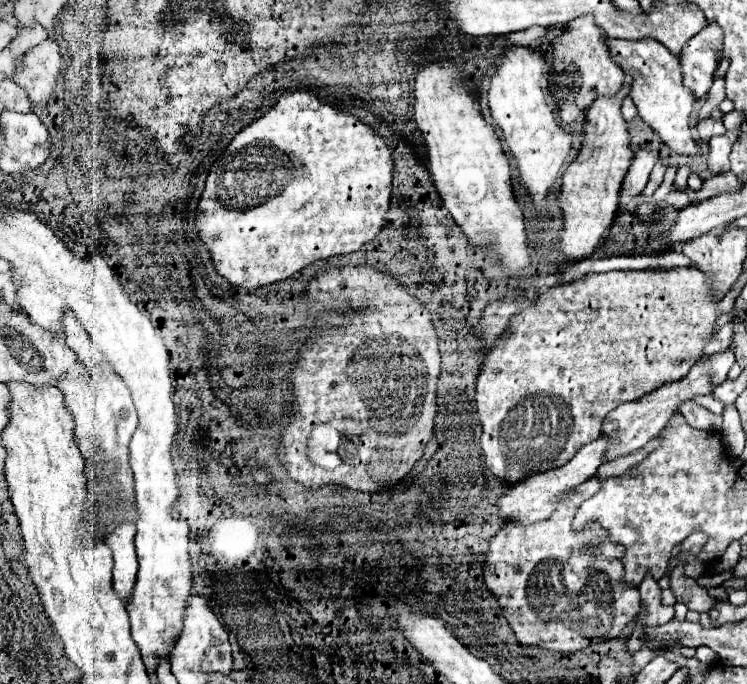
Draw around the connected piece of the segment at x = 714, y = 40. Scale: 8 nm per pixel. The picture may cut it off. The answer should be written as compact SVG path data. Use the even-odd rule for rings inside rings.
M709 24L703 28L703 32L695 34L687 48L683 48L679 56L679 64L683 68L683 84L695 92L695 98L701 100L711 84L713 84L713 72L717 68L717 52L723 46L723 32L717 24Z

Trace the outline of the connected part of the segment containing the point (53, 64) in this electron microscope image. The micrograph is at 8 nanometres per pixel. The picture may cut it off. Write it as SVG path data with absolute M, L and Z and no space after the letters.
M45 40L39 46L31 48L17 64L17 72L13 76L15 84L27 90L29 100L47 106L53 88L57 84L57 76L61 72L63 58L59 54L59 46L55 40Z

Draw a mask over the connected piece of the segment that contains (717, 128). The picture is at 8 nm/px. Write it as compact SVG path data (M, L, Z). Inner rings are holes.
M711 118L697 124L697 134L699 134L701 142L709 142L711 136L717 136L717 134L723 134L723 132L725 132L725 126L721 122L711 120Z

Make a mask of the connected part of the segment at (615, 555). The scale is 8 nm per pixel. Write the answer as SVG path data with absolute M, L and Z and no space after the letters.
M595 476L583 482L579 488L560 496L560 503L547 520L533 524L505 524L491 540L483 578L487 590L497 598L501 614L517 636L517 642L523 646L539 646L545 650L557 652L575 652L585 646L571 646L571 630L575 632L577 642L595 644L599 640L609 640L619 636L619 632L633 620L639 612L639 592L621 584L623 564L621 548L611 544L603 528L587 528L585 532L571 530L574 515L579 506L601 488L601 480Z

